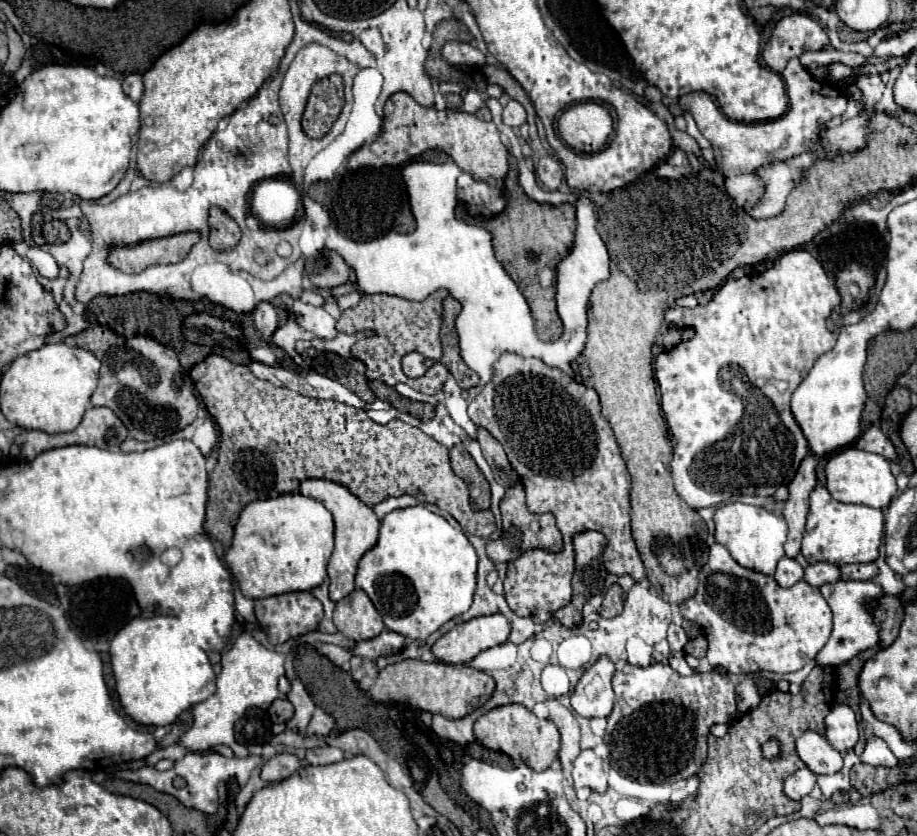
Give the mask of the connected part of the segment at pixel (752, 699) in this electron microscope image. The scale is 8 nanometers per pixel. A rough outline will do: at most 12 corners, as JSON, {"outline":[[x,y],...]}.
{"outline":[[755,677],[737,685],[741,695],[737,707],[743,713],[761,701]]}

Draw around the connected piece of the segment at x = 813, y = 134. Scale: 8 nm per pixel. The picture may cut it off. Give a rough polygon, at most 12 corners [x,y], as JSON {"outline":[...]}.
{"outline":[[791,59],[791,109],[729,121],[703,91],[679,97],[715,151],[727,195],[759,205],[759,169],[805,153],[849,97]]}

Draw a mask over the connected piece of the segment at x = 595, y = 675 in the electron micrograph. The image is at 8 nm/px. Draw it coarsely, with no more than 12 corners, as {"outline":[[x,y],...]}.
{"outline":[[601,657],[583,673],[571,695],[577,715],[609,717],[615,665]]}

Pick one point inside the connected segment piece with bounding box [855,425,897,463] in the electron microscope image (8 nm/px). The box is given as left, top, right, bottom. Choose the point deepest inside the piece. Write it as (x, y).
(874, 440)

